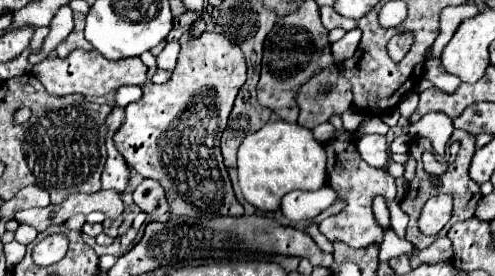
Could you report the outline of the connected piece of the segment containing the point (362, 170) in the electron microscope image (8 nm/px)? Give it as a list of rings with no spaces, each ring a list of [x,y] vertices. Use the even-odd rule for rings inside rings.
[[[343,128],[335,130],[335,134],[323,142],[323,148],[327,150],[327,160],[333,160],[333,164],[327,166],[327,186],[331,186],[339,200],[345,202],[345,206],[339,214],[332,215],[319,224],[319,232],[329,240],[329,242],[343,242],[351,248],[369,248],[371,244],[381,246],[381,228],[375,222],[372,214],[372,202],[375,196],[385,196],[391,200],[391,218],[393,218],[393,230],[397,230],[399,236],[405,236],[409,216],[403,214],[403,210],[393,202],[395,198],[395,180],[385,172],[385,170],[375,170],[369,164],[361,160],[357,150],[357,132],[349,134]]]

